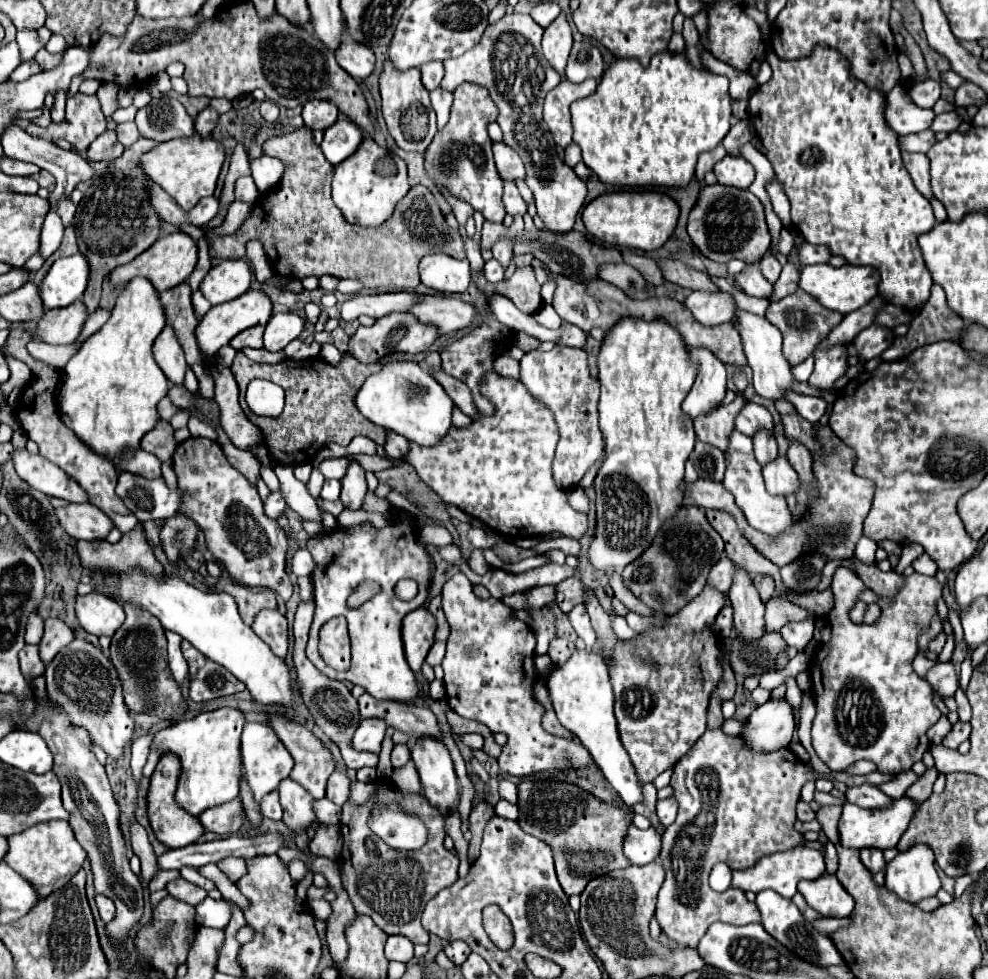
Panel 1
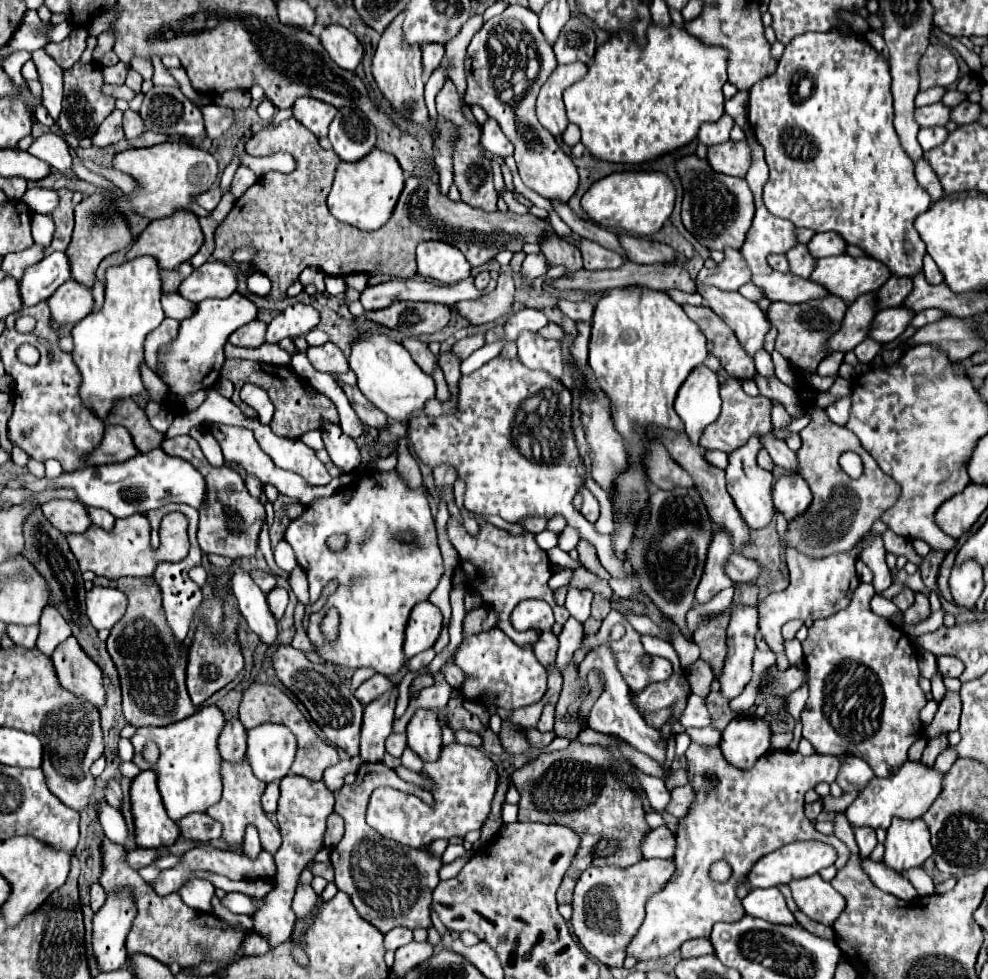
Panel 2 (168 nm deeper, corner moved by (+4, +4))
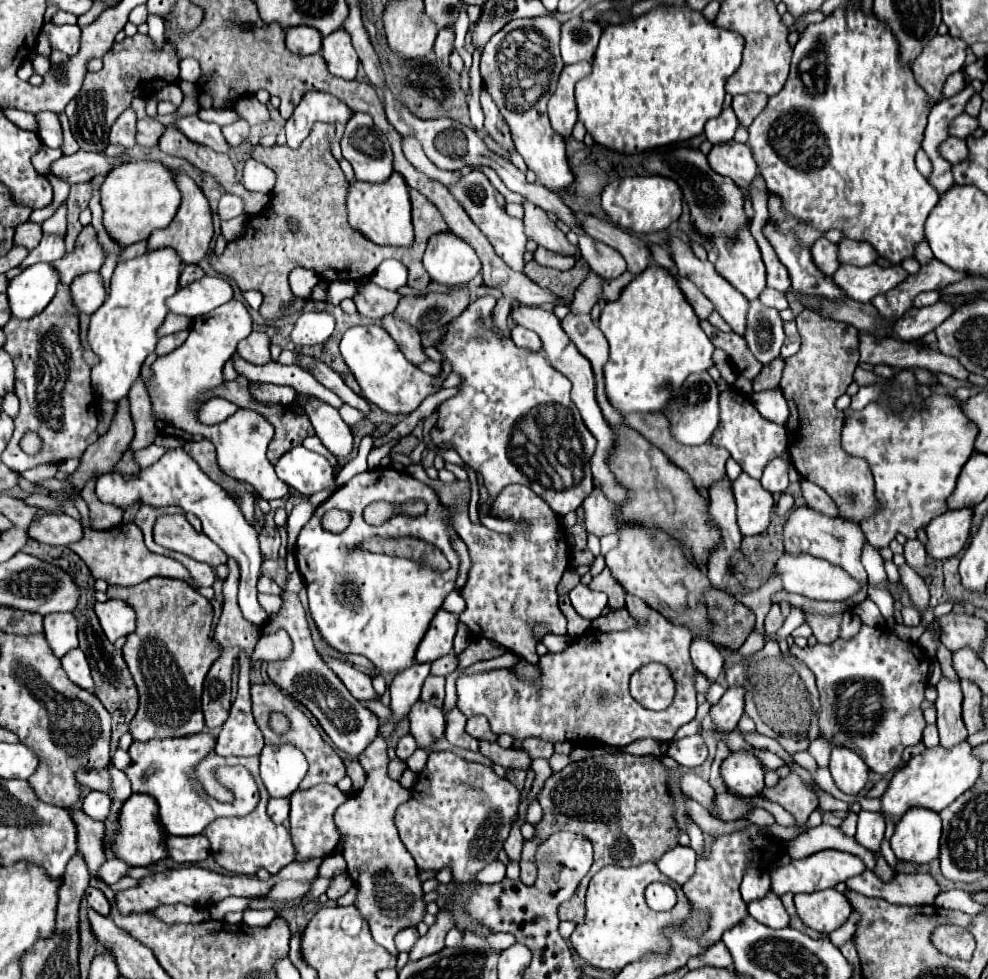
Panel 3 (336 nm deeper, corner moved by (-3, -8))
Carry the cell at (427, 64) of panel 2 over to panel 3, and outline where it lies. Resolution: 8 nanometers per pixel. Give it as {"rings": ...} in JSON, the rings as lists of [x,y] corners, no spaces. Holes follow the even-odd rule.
{"rings":[[[442,27],[438,31],[436,43],[434,43],[434,51],[440,59],[448,59],[448,55],[454,49],[454,29],[452,27]]]}

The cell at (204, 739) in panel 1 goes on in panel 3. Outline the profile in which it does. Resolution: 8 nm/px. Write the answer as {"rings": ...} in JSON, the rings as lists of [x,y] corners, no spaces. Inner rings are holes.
{"rings":[[[196,733],[190,737],[176,737],[176,739],[152,739],[152,741],[134,741],[128,749],[130,753],[130,767],[124,769],[128,779],[132,781],[132,793],[146,793],[156,799],[158,803],[158,819],[166,835],[200,835],[206,825],[210,825],[218,817],[245,816],[254,810],[254,805],[232,805],[218,803],[206,793],[200,795],[200,787],[194,781],[194,765],[206,755],[206,751],[214,749],[214,737],[210,733]],[[148,767],[154,767],[154,775],[148,781],[140,777]]]}

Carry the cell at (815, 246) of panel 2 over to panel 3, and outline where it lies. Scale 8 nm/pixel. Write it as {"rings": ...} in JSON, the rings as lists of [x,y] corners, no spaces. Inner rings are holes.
{"rings":[[[844,239],[840,241],[840,263],[852,263],[858,267],[866,267],[876,263],[878,253],[870,243],[864,241],[854,241],[854,239]]]}

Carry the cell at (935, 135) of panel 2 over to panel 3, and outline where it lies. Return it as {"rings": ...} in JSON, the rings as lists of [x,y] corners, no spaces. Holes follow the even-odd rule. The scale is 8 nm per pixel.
{"rings":[[[950,137],[948,141],[942,143],[940,153],[942,153],[942,157],[946,157],[952,165],[958,165],[958,163],[962,163],[962,161],[968,157],[968,147],[966,147],[966,141],[964,141],[964,139]]]}

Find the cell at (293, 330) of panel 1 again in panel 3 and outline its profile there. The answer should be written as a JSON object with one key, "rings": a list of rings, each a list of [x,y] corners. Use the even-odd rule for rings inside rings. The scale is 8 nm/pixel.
{"rings":[[[328,311],[302,313],[294,325],[292,341],[300,347],[302,345],[320,345],[328,341],[328,337],[334,333],[334,327],[336,327],[336,319]]]}

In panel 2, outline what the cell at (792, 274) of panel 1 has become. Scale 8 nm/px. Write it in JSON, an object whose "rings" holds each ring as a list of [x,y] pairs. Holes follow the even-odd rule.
{"rings":[[[795,245],[787,253],[787,261],[789,261],[789,273],[803,279],[807,279],[811,275],[811,269],[815,267],[815,259],[807,253],[807,245]]]}

